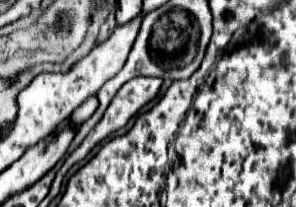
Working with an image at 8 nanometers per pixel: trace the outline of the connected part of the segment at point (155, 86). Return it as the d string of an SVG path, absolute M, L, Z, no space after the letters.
M137 77L127 81L119 93L115 95L115 99L111 101L111 105L105 111L105 119L115 117L115 127L111 127L111 131L117 131L121 127L127 125L127 121L143 107L147 105L151 99L157 97L159 87L161 87L161 79L157 77Z

